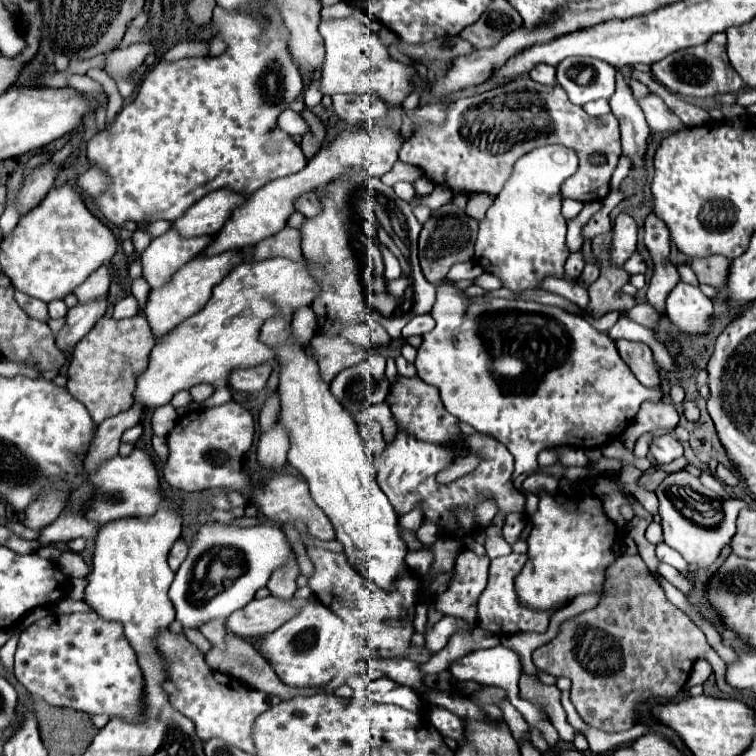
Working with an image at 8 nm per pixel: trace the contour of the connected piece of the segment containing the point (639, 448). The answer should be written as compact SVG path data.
M655 431L655 433L647 433L647 435L643 435L639 441L637 441L637 445L635 445L635 457L645 457L647 455L647 441L651 441L651 437L653 435L661 435L661 433L669 433L669 431Z

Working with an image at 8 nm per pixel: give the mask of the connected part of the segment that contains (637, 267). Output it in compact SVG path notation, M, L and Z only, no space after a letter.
M633 253L627 263L623 265L623 269L629 273L629 275L635 275L635 273L645 273L647 271L647 263L643 261L643 257L639 253Z

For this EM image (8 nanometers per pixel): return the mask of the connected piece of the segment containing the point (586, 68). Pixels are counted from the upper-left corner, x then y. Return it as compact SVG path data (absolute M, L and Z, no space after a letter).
M567 57L557 65L557 83L567 91L571 103L585 105L595 99L609 99L615 93L615 67L591 57Z

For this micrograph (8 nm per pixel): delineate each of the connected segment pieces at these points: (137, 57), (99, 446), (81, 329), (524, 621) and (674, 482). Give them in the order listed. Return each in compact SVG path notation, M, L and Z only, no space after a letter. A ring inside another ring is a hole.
M135 43L123 49L115 49L105 55L103 71L115 79L119 85L119 93L123 99L129 99L135 91L135 81L133 75L139 65L143 65L147 53L155 51L153 43Z
M133 403L131 409L115 415L115 417L109 417L107 421L103 421L97 427L97 437L95 437L93 449L91 449L91 453L89 453L87 461L85 461L87 471L93 471L97 467L97 463L113 457L119 451L123 431L137 425L137 421L143 415L143 409L145 407L141 403Z
M107 297L89 303L77 303L75 307L71 307L67 311L67 325L55 337L57 345L61 349L69 345L77 345L77 341L83 339L83 335L87 335L87 331L91 331L93 325L105 315L107 307L109 307Z
M510 553L501 558L493 559L489 567L489 579L485 591L479 595L479 605L477 605L477 615L479 615L479 627L483 631L495 633L495 635L511 635L517 631L535 631L535 633L545 633L549 627L547 615L535 615L535 611L523 609L517 599L515 599L515 575L523 569L525 555Z
M677 471L677 473L671 473L659 487L657 487L657 497L659 497L659 515L661 515L661 527L663 527L663 535L665 535L665 543L669 547L673 547L675 551L679 551L683 555L683 559L689 563L689 565L695 565L697 569L707 569L721 553L721 549L731 541L731 537L735 535L735 519L737 519L737 513L741 509L741 501L735 501L733 499L733 507L731 507L731 501L723 501L719 495L715 495L713 491L709 491L707 487L701 485L701 481L685 471ZM683 487L691 487L693 491L701 493L701 495L709 495L713 499L719 499L721 501L721 507L725 511L725 519L721 521L719 527L713 527L713 529L707 529L707 527L699 527L695 525L691 519L687 519L673 503L671 497L681 497L681 489Z

